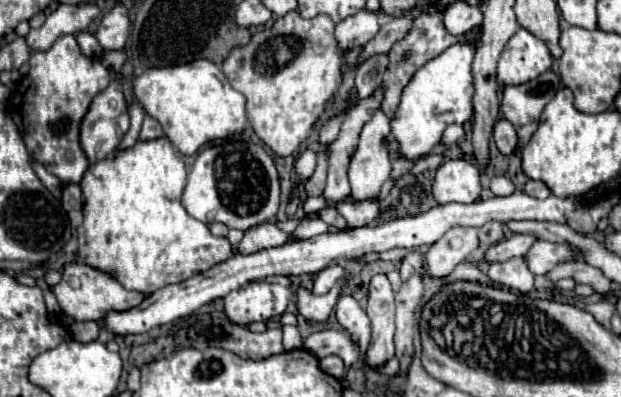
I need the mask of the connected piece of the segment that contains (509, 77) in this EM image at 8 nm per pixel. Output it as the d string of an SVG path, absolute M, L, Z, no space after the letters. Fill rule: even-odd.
M519 29L505 45L501 57L499 57L499 63L497 63L497 81L501 85L521 85L521 83L527 83L531 79L537 79L543 71L551 69L551 63L553 63L553 57L547 49L547 45L537 39L533 33L529 33L527 29Z

